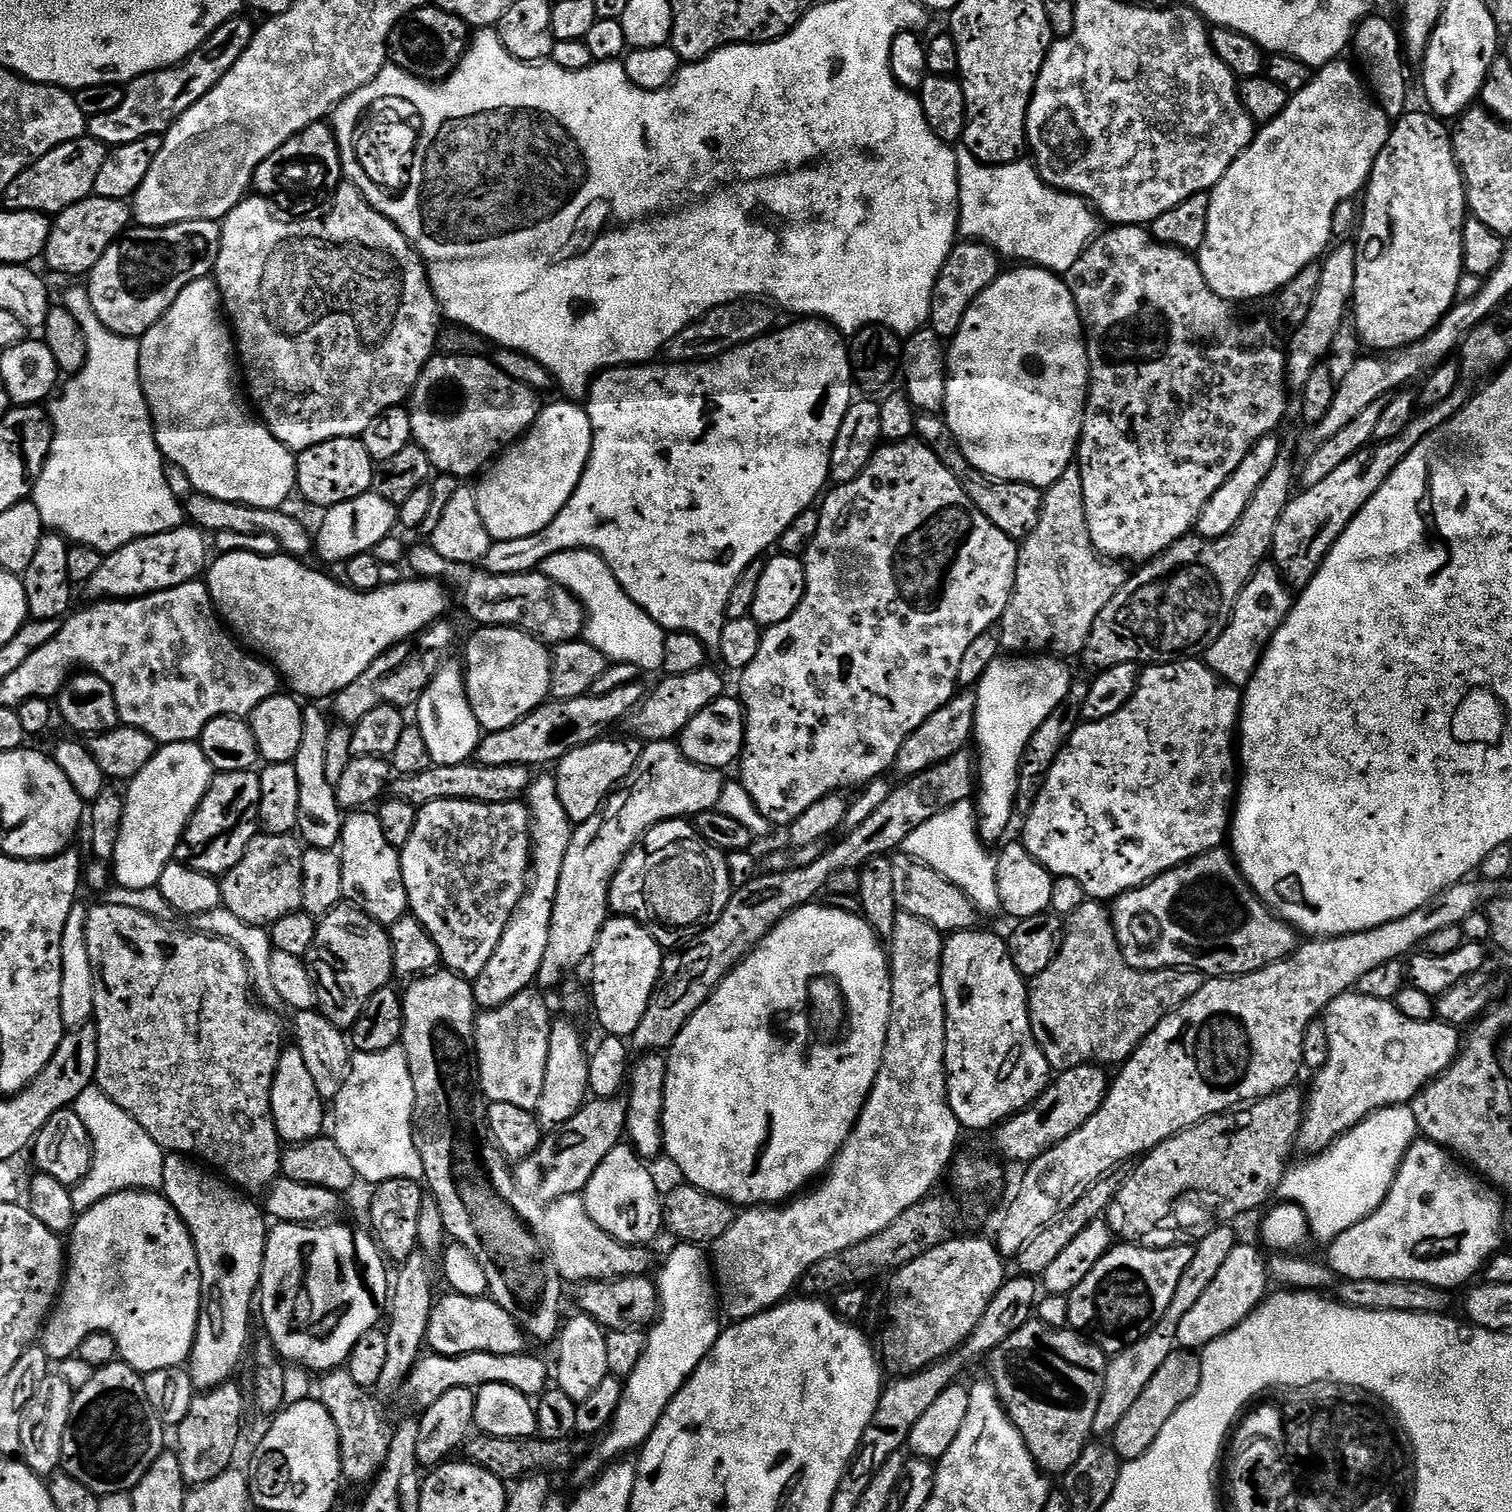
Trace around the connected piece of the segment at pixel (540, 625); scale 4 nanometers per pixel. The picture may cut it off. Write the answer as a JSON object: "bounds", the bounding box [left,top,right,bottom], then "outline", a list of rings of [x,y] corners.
{"bounds":[408,543,586,646],"outline":[[[420,543],[424,544],[416,544],[408,552],[408,568],[412,571],[409,573],[421,580],[439,580],[451,586],[465,614],[477,620],[477,625],[521,628],[549,646],[581,639],[586,619],[584,609],[565,588],[546,578],[539,570],[522,574],[490,574],[475,564],[450,562],[442,558],[442,554],[438,554],[431,543]]]}

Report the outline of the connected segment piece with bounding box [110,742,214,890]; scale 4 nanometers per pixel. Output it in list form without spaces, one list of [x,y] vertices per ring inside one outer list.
[[[199,743],[165,744],[127,785],[124,796],[122,830],[110,861],[119,887],[146,890],[157,887],[162,870],[173,863],[176,847],[184,837],[184,827],[202,802],[210,786],[214,769],[202,754]]]

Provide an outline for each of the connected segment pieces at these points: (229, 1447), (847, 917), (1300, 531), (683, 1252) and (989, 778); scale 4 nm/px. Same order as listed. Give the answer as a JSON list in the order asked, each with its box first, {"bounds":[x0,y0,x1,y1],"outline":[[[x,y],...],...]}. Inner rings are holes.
[{"bounds":[174,1382,244,1486],"outline":[[[236,1382],[201,1391],[190,1402],[190,1411],[181,1424],[175,1425],[174,1451],[178,1466],[182,1466],[185,1485],[195,1486],[214,1482],[218,1474],[233,1467],[236,1447],[240,1444],[240,1423],[244,1420],[244,1392]]]},{"bounds":[664,902,892,1206],"outline":[[[813,902],[790,913],[776,925],[760,947],[753,948],[724,977],[712,997],[688,1019],[688,1025],[678,1034],[672,1047],[667,1049],[664,1152],[680,1167],[680,1172],[684,1175],[681,1177],[695,1188],[728,1200],[733,1206],[776,1206],[803,1193],[817,1177],[827,1172],[846,1138],[850,1138],[882,1066],[892,1005],[889,953],[880,949],[881,937],[867,924],[863,915],[853,912],[831,906],[823,908],[820,902]]]},{"bounds":[1270,388,1470,590],"outline":[[[1456,388],[1454,394],[1450,394],[1450,398],[1443,402],[1438,402],[1438,406],[1423,409],[1412,419],[1410,426],[1398,434],[1398,438],[1365,446],[1358,454],[1354,454],[1354,458],[1346,458],[1346,462],[1335,468],[1323,482],[1318,482],[1318,486],[1304,488],[1293,495],[1286,510],[1282,510],[1282,518],[1278,518],[1278,526],[1274,526],[1270,553],[1271,563],[1280,571],[1289,589],[1303,590],[1310,583],[1349,522],[1359,516],[1371,500],[1376,499],[1386,478],[1390,478],[1397,466],[1408,459],[1410,450],[1414,450],[1422,438],[1439,433],[1468,405],[1470,392],[1466,388]]]},{"bounds":[586,1242,722,1470],"outline":[[[683,1242],[677,1243],[675,1246],[677,1248],[665,1258],[660,1273],[658,1273],[658,1268],[654,1276],[660,1309],[654,1323],[647,1329],[642,1358],[638,1358],[638,1366],[634,1366],[632,1373],[623,1381],[622,1400],[612,1418],[612,1423],[599,1437],[600,1445],[597,1448],[595,1445],[587,1457],[586,1464],[596,1468],[595,1470],[603,1469],[605,1466],[635,1453],[648,1441],[648,1436],[655,1430],[657,1422],[664,1417],[664,1411],[668,1408],[669,1402],[680,1393],[689,1376],[692,1376],[697,1366],[707,1358],[722,1331],[721,1317],[717,1312],[718,1300],[714,1295],[714,1273],[705,1249]]]},{"bounds":[974,654,1074,845],"outline":[[[1004,654],[1000,659],[990,662],[986,674],[975,689],[976,725],[974,727],[974,744],[980,747],[978,752],[978,827],[980,838],[985,844],[995,845],[995,840],[1005,839],[1004,831],[1012,824],[1012,812],[1017,811],[1018,774],[1022,754],[1034,738],[1034,730],[1054,714],[1054,710],[1066,698],[1074,683],[1074,675],[1067,668],[1063,659],[1051,654]]]}]

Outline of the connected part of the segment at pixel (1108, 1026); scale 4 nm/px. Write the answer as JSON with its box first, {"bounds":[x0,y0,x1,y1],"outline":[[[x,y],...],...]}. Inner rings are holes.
{"bounds":[1028,898,1206,1073],"outline":[[[1091,898],[1085,899],[1082,906],[1078,906],[1078,910],[1074,910],[1074,914],[1066,917],[1062,924],[1062,943],[1060,952],[1054,958],[1054,962],[1050,962],[1050,966],[1046,966],[1046,970],[1042,970],[1042,974],[1031,977],[1028,984],[1028,1017],[1030,1018],[1030,1026],[1034,1038],[1038,1042],[1038,1046],[1042,1050],[1042,1054],[1046,1058],[1049,1069],[1055,1070],[1057,1073],[1065,1072],[1071,1068],[1077,1068],[1083,1064],[1090,1064],[1095,1061],[1097,1065],[1109,1066],[1108,1064],[1123,1065],[1124,1061],[1135,1052],[1148,1035],[1163,1020],[1167,1018],[1174,1010],[1178,1010],[1190,998],[1194,998],[1194,994],[1198,994],[1198,990],[1202,990],[1202,986],[1206,982],[1203,972],[1194,972],[1191,968],[1163,968],[1162,970],[1154,970],[1153,972],[1139,972],[1134,970],[1126,962],[1126,958],[1120,949],[1120,943],[1116,938],[1116,926],[1112,922],[1109,909],[1105,907],[1101,901]]]}

